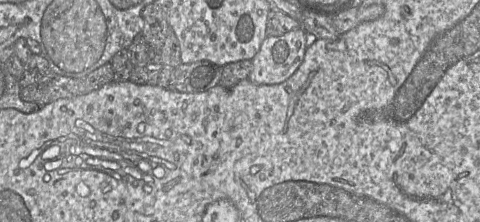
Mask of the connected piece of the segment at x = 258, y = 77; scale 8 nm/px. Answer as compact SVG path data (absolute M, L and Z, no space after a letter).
M302 27L291 30L281 36L267 36L262 42L259 51L252 59L253 68L248 78L249 81L255 85L276 85L285 82L296 73L302 64L306 49L312 39L317 38L310 37Z

